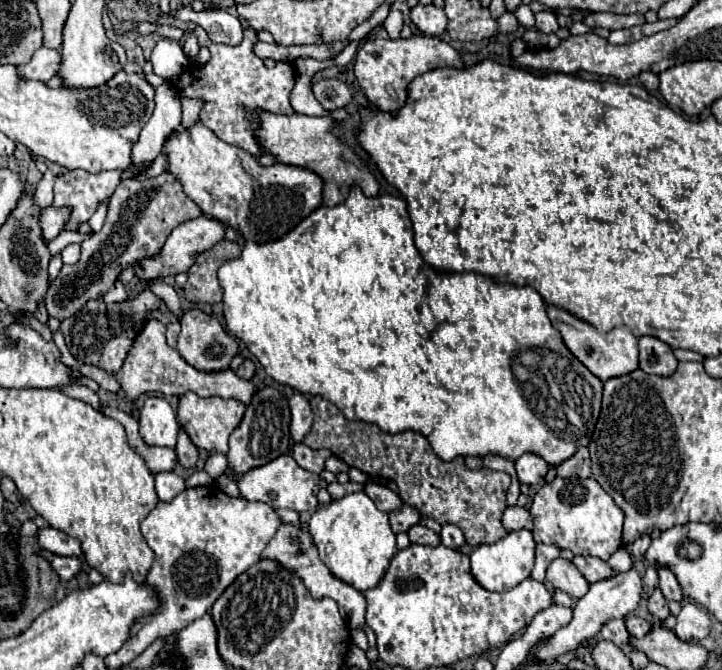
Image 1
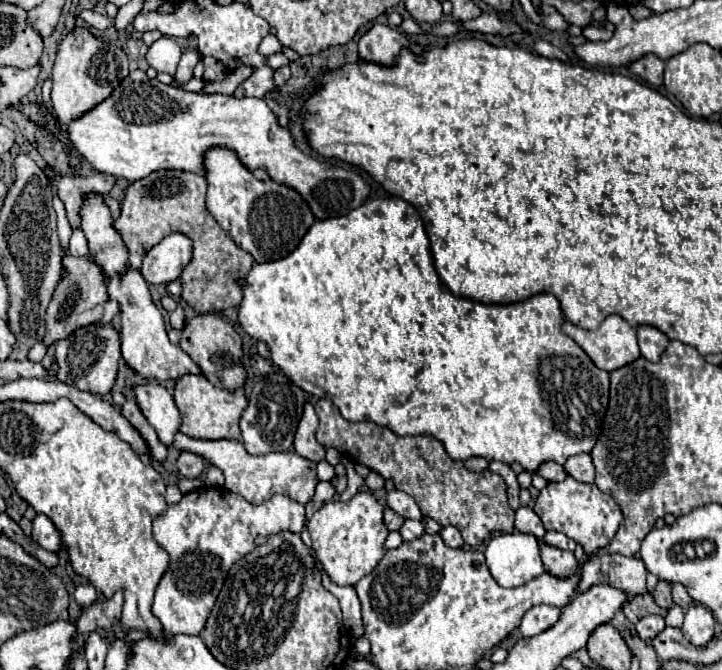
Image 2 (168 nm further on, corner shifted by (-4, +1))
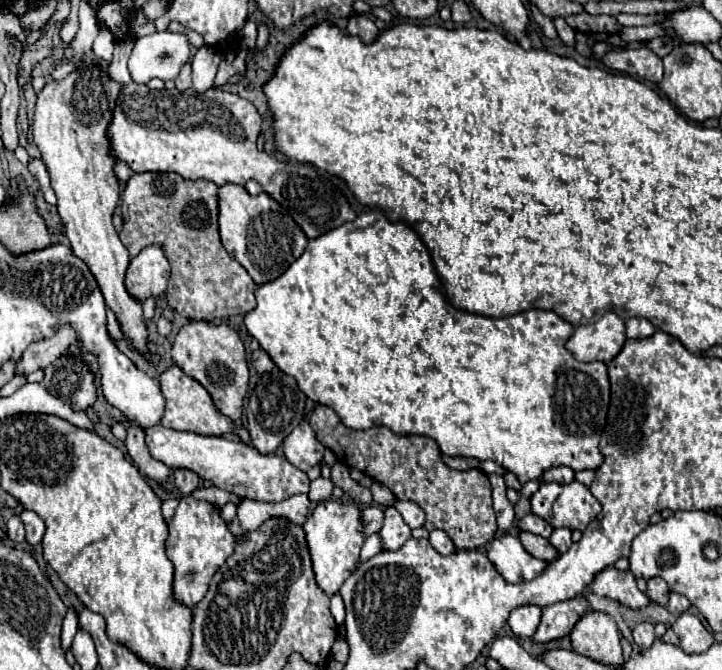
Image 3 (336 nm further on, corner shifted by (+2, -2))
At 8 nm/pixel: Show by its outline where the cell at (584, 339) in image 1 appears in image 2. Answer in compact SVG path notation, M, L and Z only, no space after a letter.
M617 314L607 316L597 330L583 330L565 320L563 332L587 352L597 368L607 372L623 368L641 356L637 346L637 330Z

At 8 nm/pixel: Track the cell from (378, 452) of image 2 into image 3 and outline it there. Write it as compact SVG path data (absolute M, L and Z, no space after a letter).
M325 405L315 407L309 423L317 439L335 453L337 461L387 485L397 499L417 503L427 513L425 529L443 529L457 549L479 549L497 535L491 483L487 483L487 475L481 469L455 471L447 467L431 437L395 435L389 427L355 431L345 427L337 413Z

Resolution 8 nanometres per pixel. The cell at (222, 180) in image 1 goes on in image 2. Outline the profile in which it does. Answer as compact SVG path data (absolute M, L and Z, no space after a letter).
M209 148L203 156L207 180L207 208L227 236L247 250L255 262L269 262L287 256L305 236L315 216L303 196L281 182L261 182L241 164L239 156L229 148Z

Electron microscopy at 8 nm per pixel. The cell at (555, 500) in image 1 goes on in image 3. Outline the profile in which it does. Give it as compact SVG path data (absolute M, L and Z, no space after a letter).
M541 483L531 497L531 511L545 517L553 527L583 531L601 511L601 503L583 483Z

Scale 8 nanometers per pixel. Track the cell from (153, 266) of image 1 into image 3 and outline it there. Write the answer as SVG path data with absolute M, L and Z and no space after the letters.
M159 245L145 247L131 259L125 273L127 293L139 301L163 297L169 281L169 261Z

